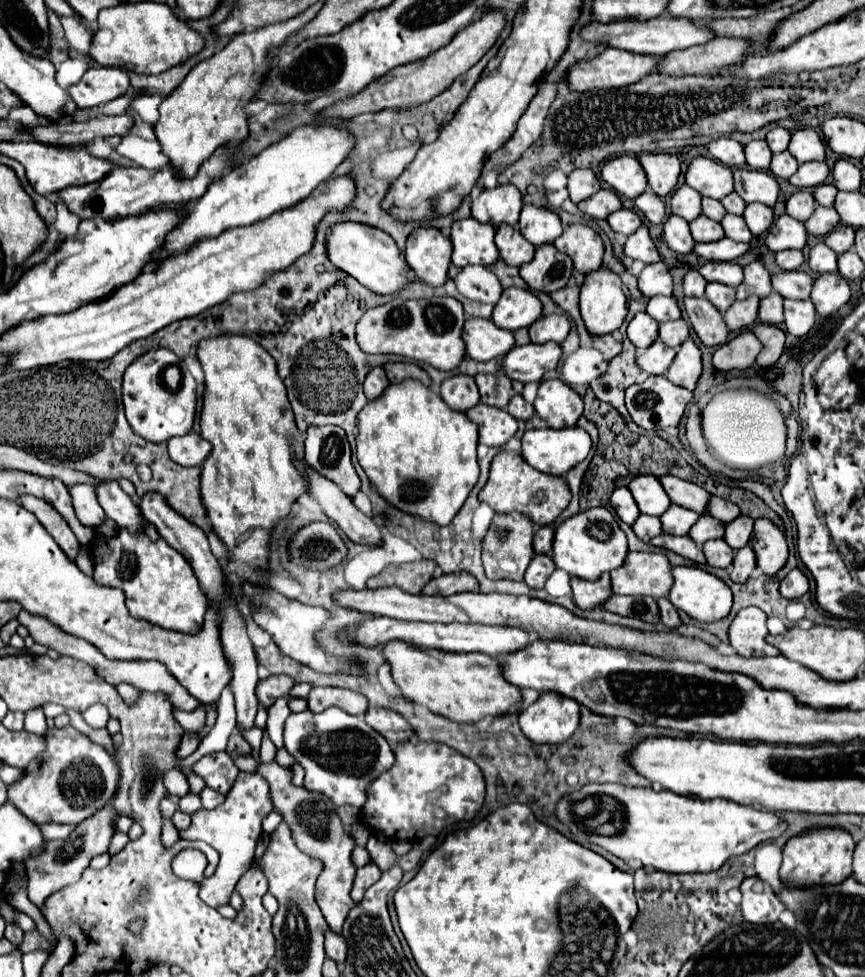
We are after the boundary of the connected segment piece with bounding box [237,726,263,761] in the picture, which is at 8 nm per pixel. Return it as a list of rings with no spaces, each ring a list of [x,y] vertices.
[[[239,726],[237,727],[237,729],[240,734],[249,742],[249,744],[251,744],[251,747],[253,748],[252,756],[255,758],[255,760],[258,761],[259,750],[263,737],[263,730],[257,727],[252,727],[251,729],[246,730]]]

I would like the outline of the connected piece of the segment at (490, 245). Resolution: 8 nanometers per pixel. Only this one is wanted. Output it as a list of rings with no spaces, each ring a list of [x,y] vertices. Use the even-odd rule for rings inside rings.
[[[467,218],[451,226],[453,256],[451,262],[459,268],[467,264],[491,266],[499,260],[495,246],[495,228],[491,224],[481,224],[479,220]]]

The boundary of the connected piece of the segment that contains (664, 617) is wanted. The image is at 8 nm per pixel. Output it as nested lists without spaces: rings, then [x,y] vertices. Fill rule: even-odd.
[[[659,598],[657,604],[659,604],[659,610],[661,610],[661,622],[667,628],[673,630],[673,628],[679,628],[683,624],[681,618],[679,618],[679,614],[677,614],[677,610],[669,604],[669,598]]]

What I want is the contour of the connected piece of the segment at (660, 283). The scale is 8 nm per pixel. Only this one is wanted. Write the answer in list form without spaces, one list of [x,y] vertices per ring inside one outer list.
[[[655,262],[655,264],[647,264],[643,268],[643,272],[639,274],[639,290],[645,296],[671,296],[673,292],[673,278],[669,274],[669,268],[665,262]]]

